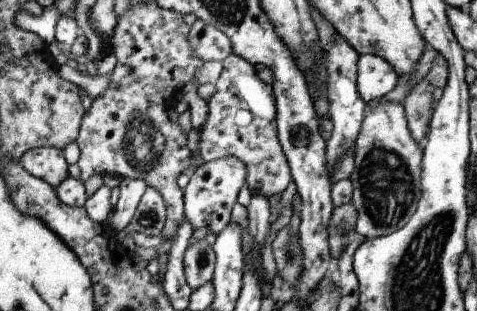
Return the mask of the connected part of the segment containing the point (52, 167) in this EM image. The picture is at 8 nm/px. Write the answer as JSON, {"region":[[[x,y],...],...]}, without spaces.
{"region":[[[37,147],[25,154],[21,164],[36,177],[50,182],[58,189],[71,174],[70,162],[66,157],[66,149],[57,147]]]}

